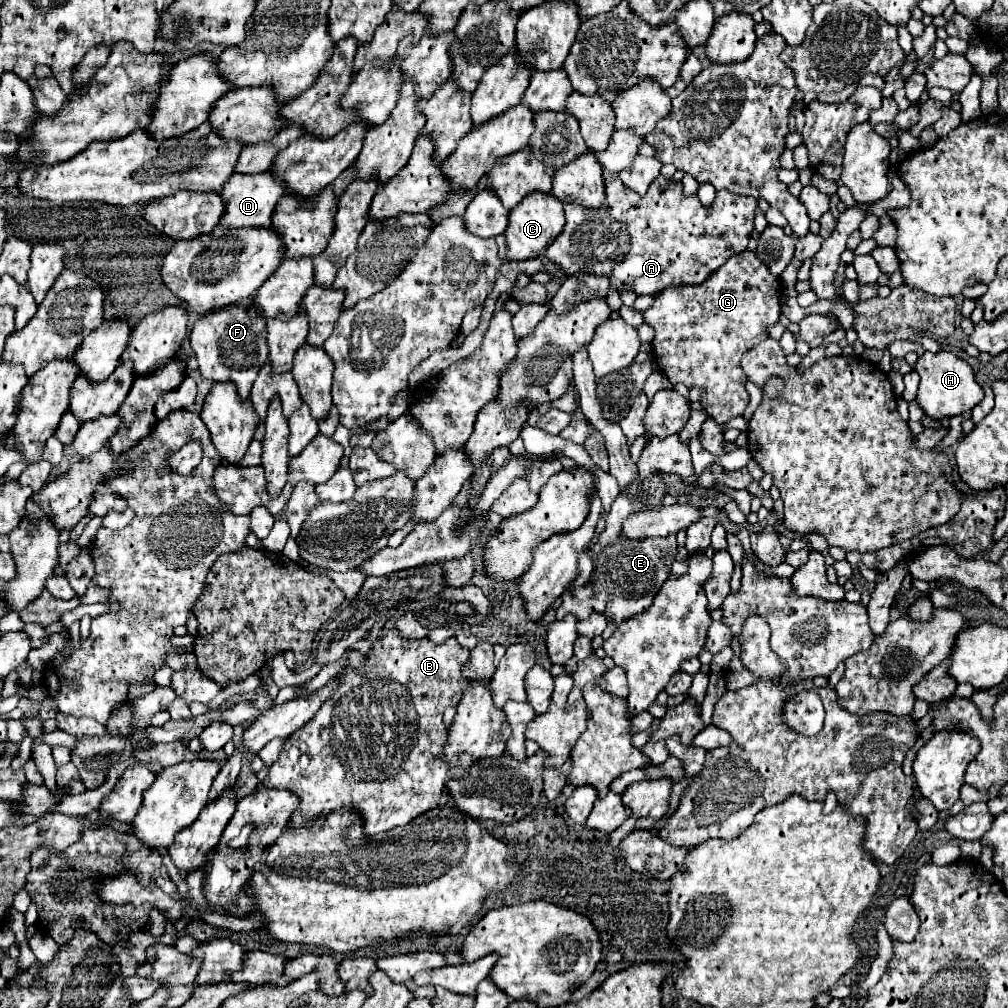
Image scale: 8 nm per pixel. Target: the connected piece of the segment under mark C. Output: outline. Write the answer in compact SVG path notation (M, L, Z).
M532 191L510 211L508 217L508 229L506 229L506 243L508 243L508 257L512 261L526 261L540 257L544 249L560 235L564 227L564 209L560 199L556 199L552 193L542 193L542 191Z

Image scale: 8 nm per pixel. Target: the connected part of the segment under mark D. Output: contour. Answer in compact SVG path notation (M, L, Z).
M264 171L258 175L234 173L226 181L226 187L220 193L220 197L226 203L226 213L220 219L220 223L226 227L270 227L272 213L278 205L278 199L284 193L286 193L286 185L282 185L282 181L270 171Z

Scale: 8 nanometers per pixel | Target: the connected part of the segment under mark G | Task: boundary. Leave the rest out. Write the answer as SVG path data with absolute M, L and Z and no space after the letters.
M746 249L730 257L726 265L714 271L700 285L668 287L666 291L660 291L658 295L654 295L652 307L644 311L644 323L654 327L656 331L652 349L660 371L672 383L700 387L700 403L704 403L704 411L722 425L726 425L734 417L740 417L750 401L750 395L746 391L746 375L740 367L740 359L750 347L762 343L768 337L768 325L780 321L780 289L780 279L774 277L762 261L758 261L754 251Z

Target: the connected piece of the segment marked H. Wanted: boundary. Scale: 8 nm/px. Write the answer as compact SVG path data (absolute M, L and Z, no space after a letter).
M938 351L938 353L924 353L920 355L914 371L920 375L920 389L918 389L918 403L926 415L932 419L940 417L954 417L972 409L976 403L982 401L982 387L978 385L972 367L954 355L952 351Z

